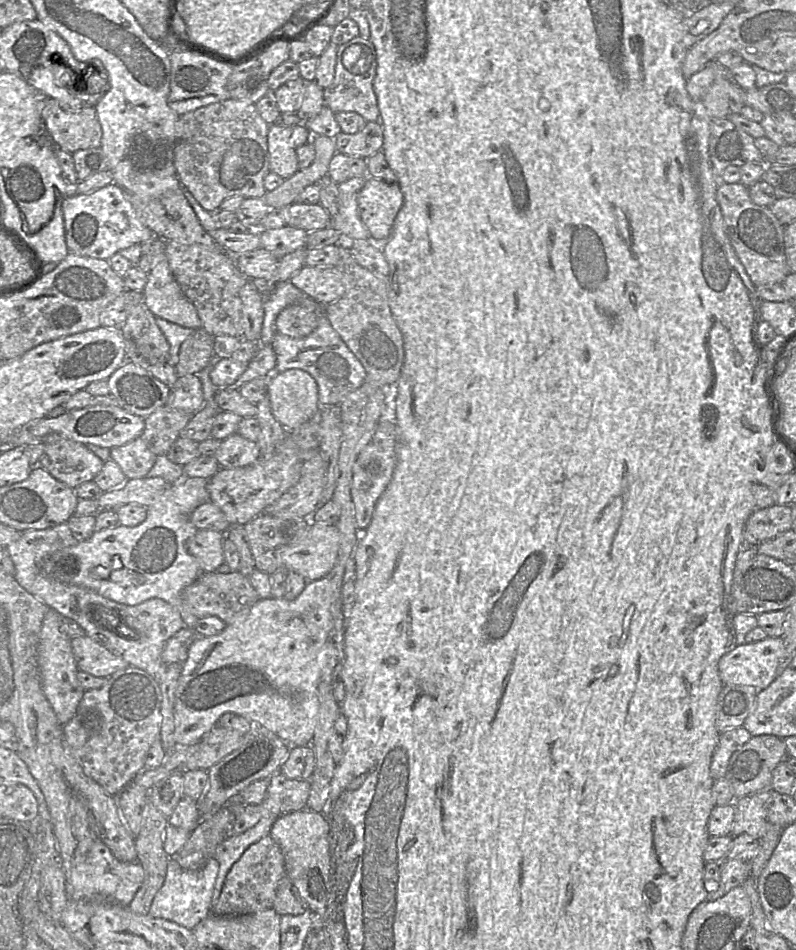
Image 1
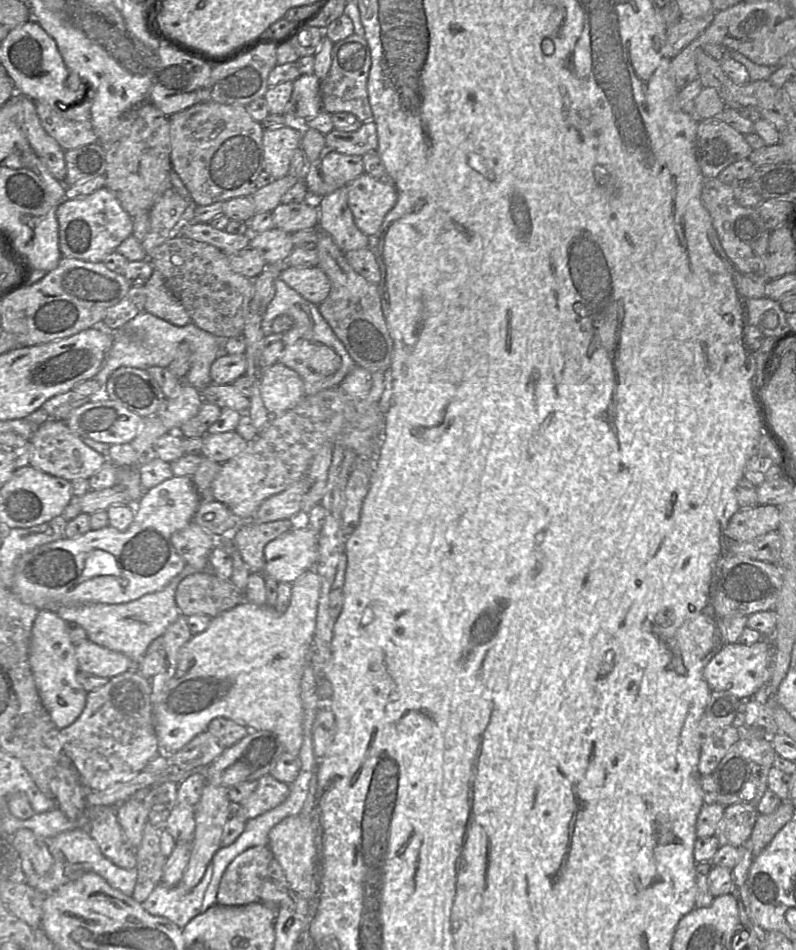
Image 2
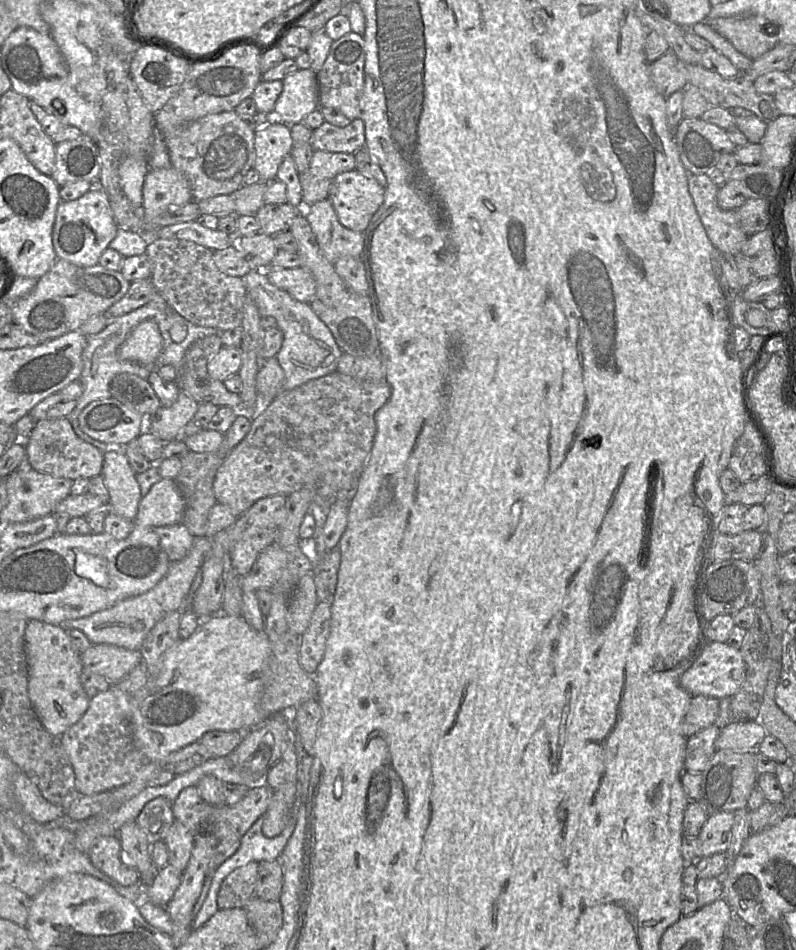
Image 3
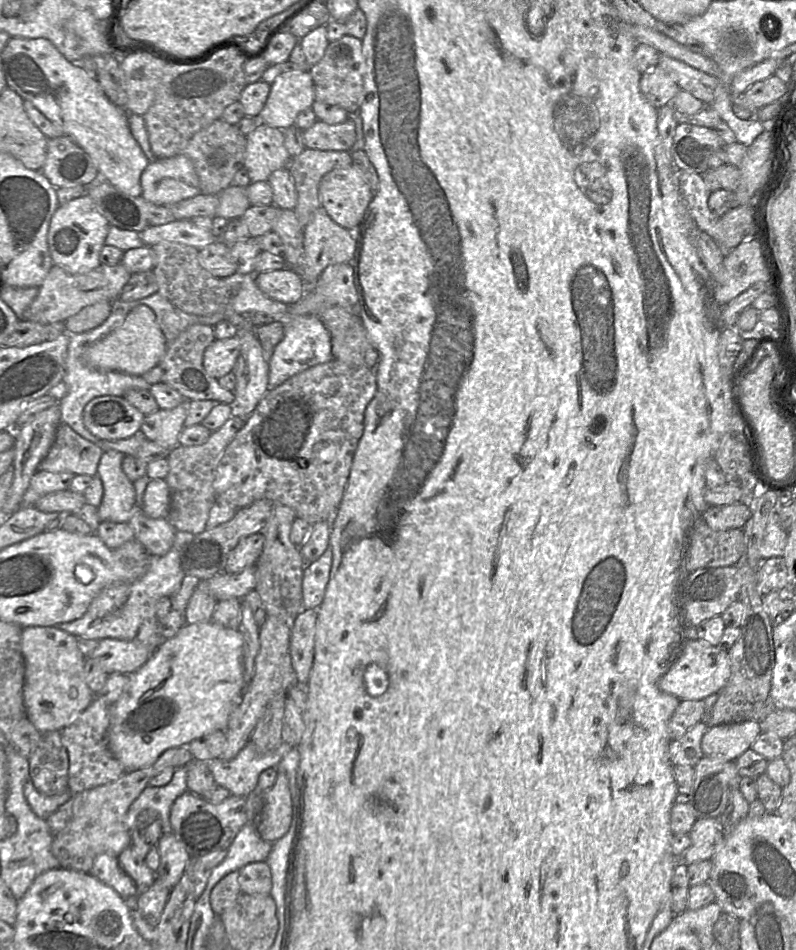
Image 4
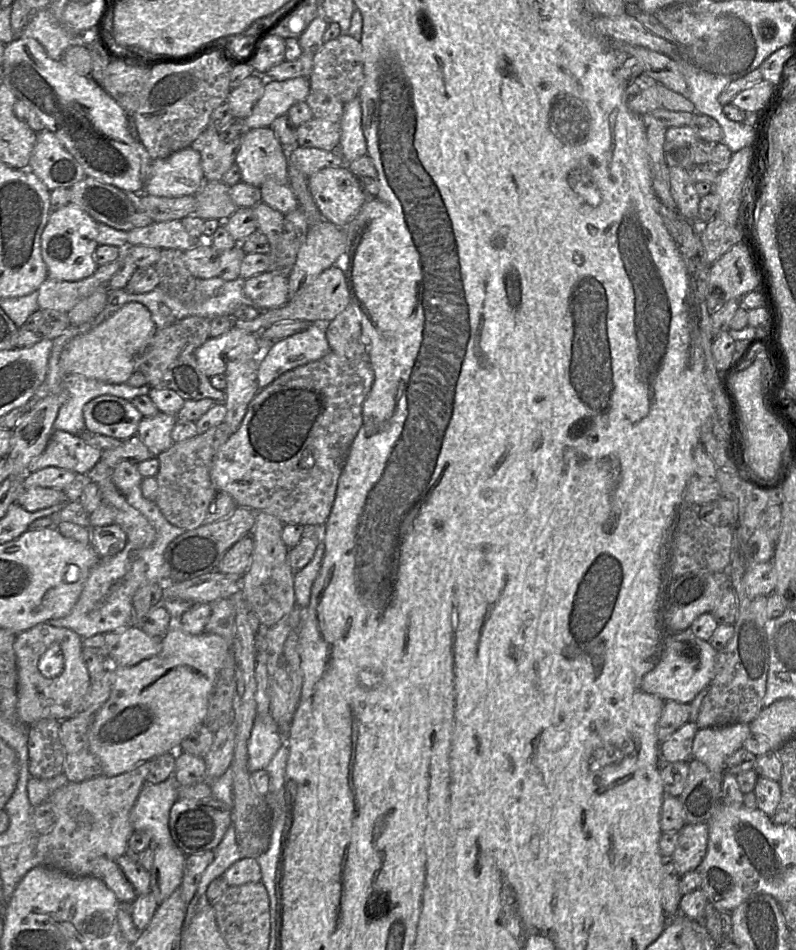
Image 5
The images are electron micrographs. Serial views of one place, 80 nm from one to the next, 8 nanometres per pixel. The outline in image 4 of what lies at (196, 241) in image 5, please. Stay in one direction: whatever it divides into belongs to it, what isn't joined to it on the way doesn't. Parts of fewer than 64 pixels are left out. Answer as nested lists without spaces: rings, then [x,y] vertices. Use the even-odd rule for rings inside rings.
[[[174,220],[166,224],[151,226],[138,232],[138,235],[147,246],[175,242],[201,249],[219,240],[211,231],[197,227],[191,220]]]

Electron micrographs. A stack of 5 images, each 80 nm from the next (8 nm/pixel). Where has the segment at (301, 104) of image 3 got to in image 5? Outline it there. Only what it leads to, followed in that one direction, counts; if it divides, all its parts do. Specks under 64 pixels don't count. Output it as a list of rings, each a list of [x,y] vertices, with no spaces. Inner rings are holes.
[[[297,77],[282,81],[266,81],[263,96],[255,104],[250,115],[243,119],[245,126],[248,129],[270,127],[276,118],[288,114],[291,106],[297,102],[306,101],[310,92],[310,81],[306,77]]]

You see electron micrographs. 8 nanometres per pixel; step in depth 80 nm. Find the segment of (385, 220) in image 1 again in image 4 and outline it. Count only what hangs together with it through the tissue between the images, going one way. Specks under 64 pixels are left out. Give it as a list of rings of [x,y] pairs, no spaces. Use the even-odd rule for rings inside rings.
[[[352,166],[333,169],[319,184],[321,206],[337,224],[350,231],[364,220],[374,194],[365,178]]]

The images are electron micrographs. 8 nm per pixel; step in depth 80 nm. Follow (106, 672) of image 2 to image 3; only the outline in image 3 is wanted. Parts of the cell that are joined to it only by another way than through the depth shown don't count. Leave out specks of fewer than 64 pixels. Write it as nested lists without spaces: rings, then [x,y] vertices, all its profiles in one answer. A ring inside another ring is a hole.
[[[92,644],[81,653],[83,669],[100,674],[111,684],[117,683],[141,662],[140,650],[129,650],[110,644]]]

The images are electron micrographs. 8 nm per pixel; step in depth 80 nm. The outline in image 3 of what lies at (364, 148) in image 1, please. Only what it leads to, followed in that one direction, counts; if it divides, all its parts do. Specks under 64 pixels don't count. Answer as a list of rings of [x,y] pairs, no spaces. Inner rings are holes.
[[[361,118],[353,119],[345,127],[337,127],[324,122],[313,130],[310,146],[314,150],[355,154],[365,148],[365,124]]]

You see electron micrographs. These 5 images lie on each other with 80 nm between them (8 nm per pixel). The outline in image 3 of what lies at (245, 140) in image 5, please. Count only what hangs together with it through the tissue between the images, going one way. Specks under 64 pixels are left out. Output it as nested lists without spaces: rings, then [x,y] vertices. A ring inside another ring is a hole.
[[[273,122],[259,128],[255,131],[254,146],[254,169],[263,182],[275,180],[279,166],[291,155],[294,146],[290,126]]]

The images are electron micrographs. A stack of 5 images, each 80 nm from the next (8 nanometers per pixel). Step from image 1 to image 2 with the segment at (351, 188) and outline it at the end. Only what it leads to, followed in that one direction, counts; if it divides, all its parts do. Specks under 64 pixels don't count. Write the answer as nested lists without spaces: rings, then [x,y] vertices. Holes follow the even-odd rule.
[[[347,185],[313,201],[319,211],[318,228],[329,235],[344,253],[369,246],[370,237],[361,232],[354,222],[348,204]]]

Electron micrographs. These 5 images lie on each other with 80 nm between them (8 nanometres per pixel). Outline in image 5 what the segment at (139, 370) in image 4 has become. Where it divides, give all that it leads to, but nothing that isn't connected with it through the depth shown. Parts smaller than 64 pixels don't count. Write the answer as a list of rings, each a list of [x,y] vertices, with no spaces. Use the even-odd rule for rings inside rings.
[[[137,302],[126,303],[108,319],[88,332],[75,336],[65,345],[59,358],[62,378],[68,374],[81,374],[110,384],[125,383],[136,372],[136,361],[147,348],[156,330],[151,314],[144,305]]]

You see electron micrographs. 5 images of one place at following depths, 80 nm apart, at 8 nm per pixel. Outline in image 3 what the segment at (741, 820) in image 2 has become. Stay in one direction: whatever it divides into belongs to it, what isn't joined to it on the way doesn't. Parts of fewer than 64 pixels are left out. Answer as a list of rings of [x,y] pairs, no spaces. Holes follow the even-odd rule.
[[[734,812],[709,815],[697,836],[701,842],[701,857],[725,853],[730,845]]]

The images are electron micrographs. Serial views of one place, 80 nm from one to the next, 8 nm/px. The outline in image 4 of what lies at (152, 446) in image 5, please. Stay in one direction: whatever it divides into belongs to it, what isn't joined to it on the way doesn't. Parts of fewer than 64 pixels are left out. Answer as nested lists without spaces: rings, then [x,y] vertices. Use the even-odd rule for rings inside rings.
[[[189,401],[180,403],[169,410],[158,409],[153,414],[146,415],[140,427],[140,432],[147,440],[166,449],[173,449],[179,445],[178,437],[185,427],[184,422],[188,411]]]

